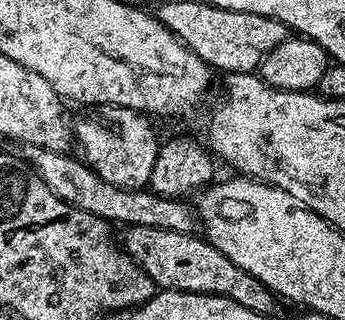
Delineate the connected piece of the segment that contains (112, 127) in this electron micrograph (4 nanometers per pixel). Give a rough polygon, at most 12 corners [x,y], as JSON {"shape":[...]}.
{"shape":[[97,104],[73,120],[88,167],[146,189],[161,143],[142,112]]}

